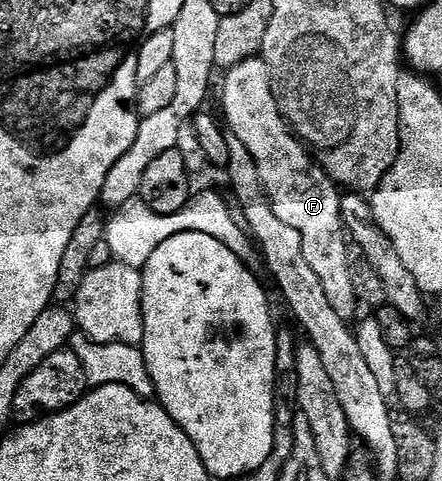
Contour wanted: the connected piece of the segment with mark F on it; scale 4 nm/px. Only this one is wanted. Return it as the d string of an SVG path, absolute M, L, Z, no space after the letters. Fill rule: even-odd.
M244 60L239 62L239 66L228 69L224 76L221 108L225 111L223 120L228 131L239 138L239 142L247 146L251 158L255 158L255 166L259 166L259 178L263 178L263 186L271 206L275 206L275 214L279 214L282 222L288 222L294 230L299 230L303 238L303 255L307 257L311 270L315 270L335 314L352 321L353 315L359 310L359 303L351 286L347 262L350 241L341 217L342 193L338 185L321 169L310 149L297 139L282 118L271 90L271 74L265 60Z

